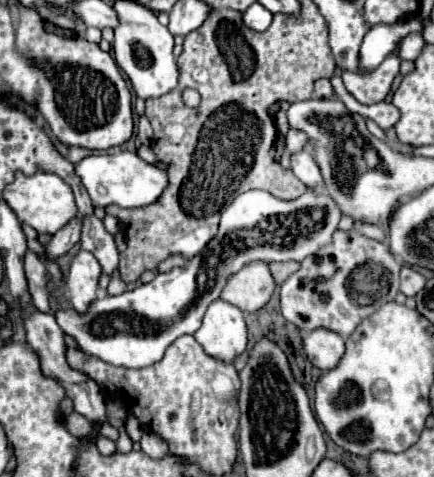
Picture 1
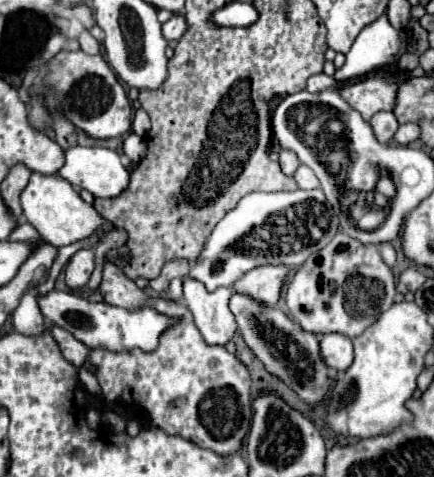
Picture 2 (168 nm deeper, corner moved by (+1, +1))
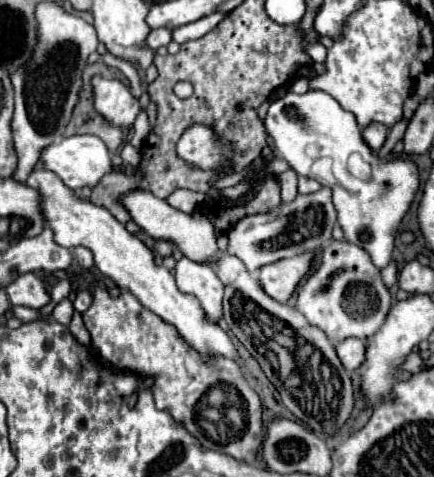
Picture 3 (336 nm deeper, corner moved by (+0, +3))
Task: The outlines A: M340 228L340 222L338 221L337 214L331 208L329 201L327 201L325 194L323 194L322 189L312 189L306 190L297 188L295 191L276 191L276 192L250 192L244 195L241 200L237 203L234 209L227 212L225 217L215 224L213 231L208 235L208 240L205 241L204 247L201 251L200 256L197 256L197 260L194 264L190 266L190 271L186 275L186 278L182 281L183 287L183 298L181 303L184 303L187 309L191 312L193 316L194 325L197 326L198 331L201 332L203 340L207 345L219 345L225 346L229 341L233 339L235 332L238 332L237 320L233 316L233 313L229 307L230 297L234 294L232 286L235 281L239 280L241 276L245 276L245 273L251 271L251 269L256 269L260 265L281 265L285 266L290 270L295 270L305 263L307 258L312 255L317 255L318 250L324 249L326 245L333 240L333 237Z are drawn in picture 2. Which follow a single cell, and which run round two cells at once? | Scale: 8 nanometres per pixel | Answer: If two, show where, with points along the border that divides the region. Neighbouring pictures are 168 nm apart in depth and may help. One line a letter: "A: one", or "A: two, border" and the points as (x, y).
A: two, border (186, 278), (192, 277), (198, 280), (210, 291), (221, 286), (231, 288)

